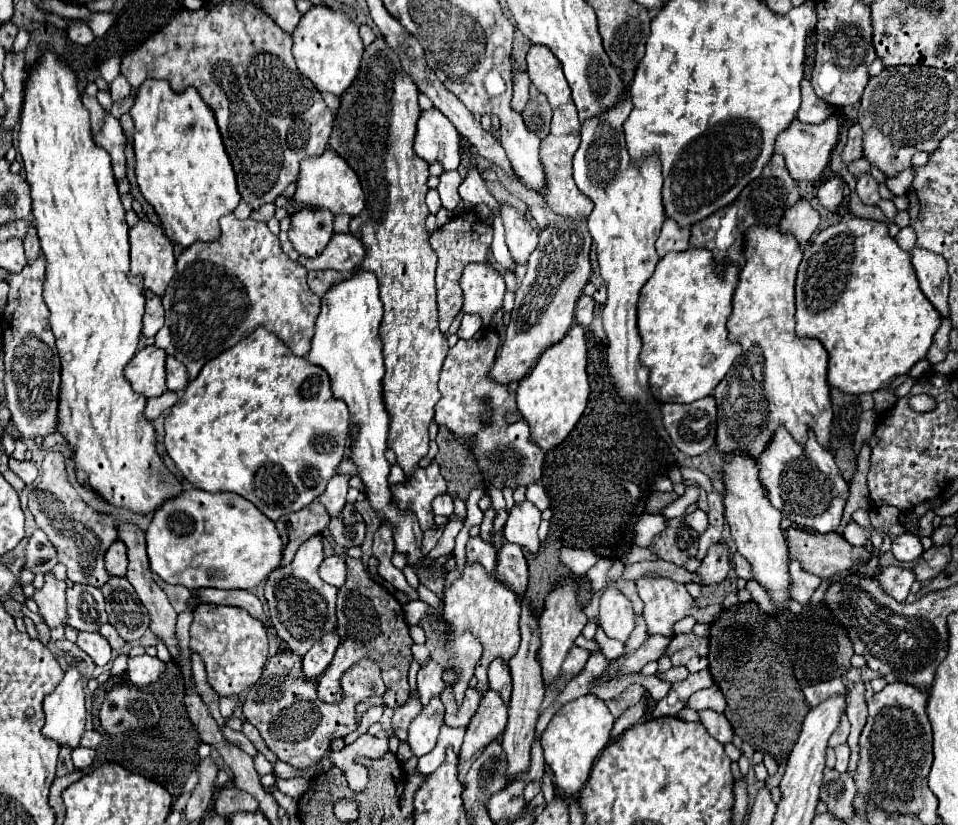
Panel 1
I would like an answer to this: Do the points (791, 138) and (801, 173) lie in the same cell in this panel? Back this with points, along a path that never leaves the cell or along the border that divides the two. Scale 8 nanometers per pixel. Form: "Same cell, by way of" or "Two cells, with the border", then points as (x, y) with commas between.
Same cell, by way of (801, 172)

